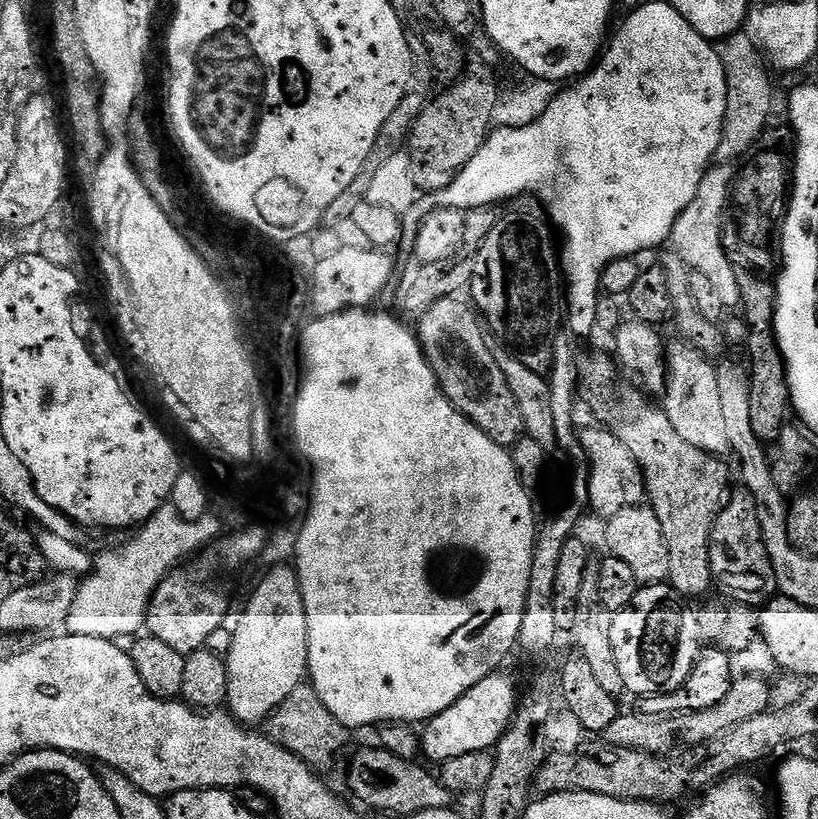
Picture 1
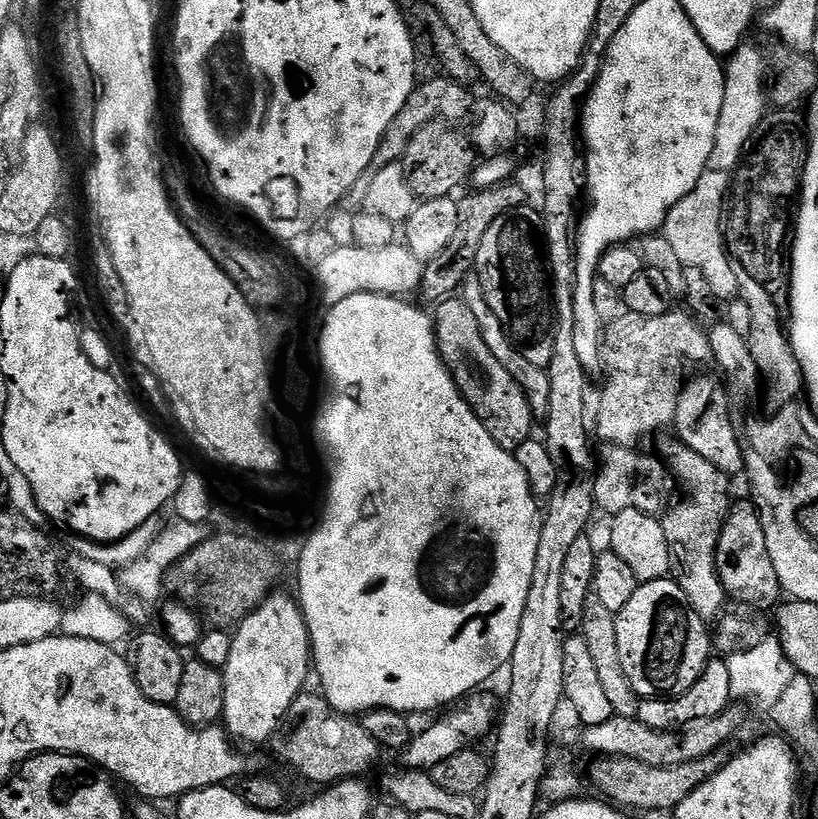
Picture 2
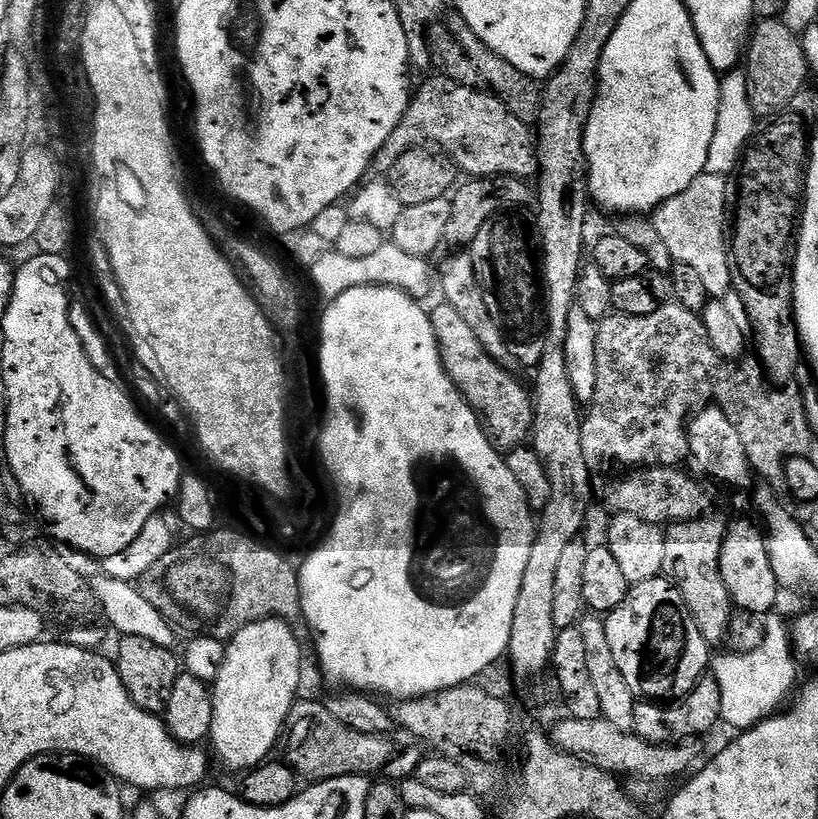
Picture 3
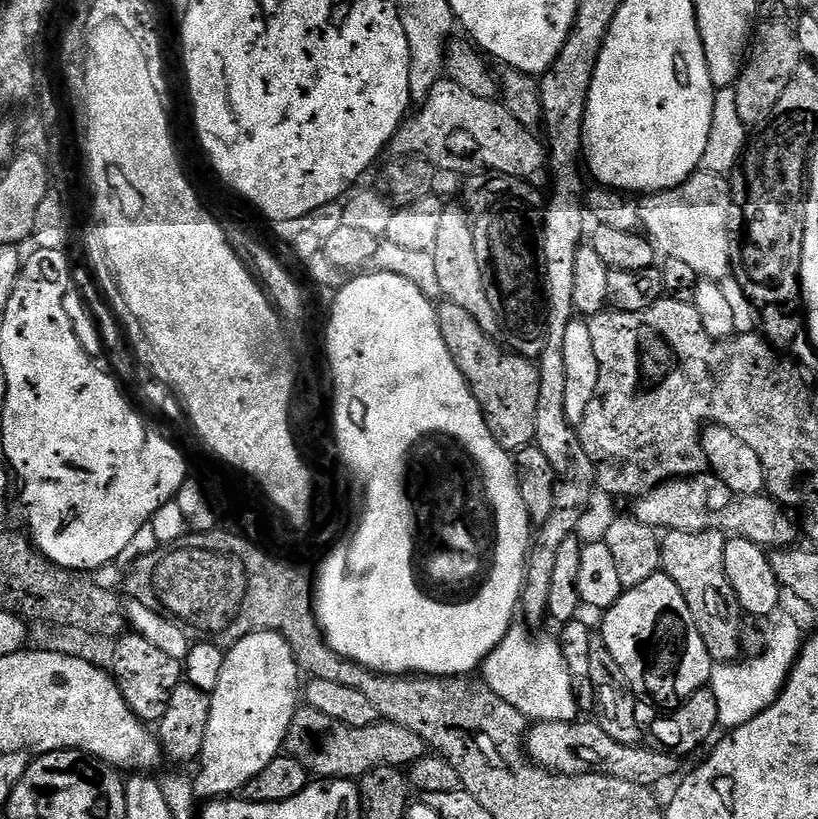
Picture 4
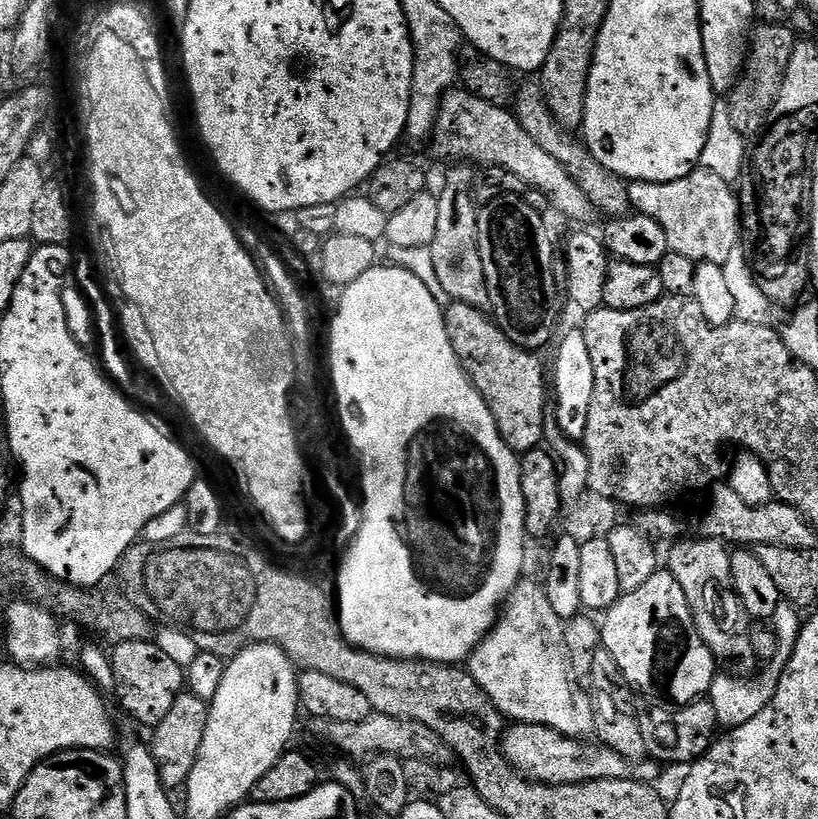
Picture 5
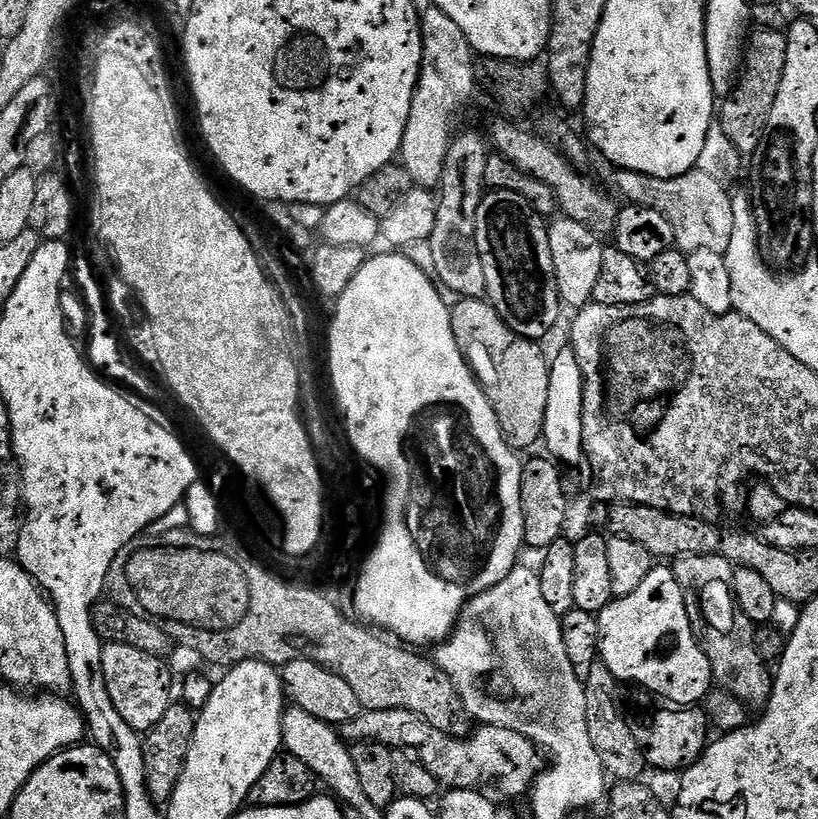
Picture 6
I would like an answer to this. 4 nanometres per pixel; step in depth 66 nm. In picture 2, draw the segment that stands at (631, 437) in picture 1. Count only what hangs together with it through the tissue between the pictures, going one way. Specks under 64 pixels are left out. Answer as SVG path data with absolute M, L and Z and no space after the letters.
M679 439L662 441L658 452L672 473L679 491L685 492L684 500L677 499L662 520L672 559L671 579L683 590L690 606L703 620L716 622L726 608L726 593L716 569L716 547L728 511L734 503L733 497L728 497L729 477Z

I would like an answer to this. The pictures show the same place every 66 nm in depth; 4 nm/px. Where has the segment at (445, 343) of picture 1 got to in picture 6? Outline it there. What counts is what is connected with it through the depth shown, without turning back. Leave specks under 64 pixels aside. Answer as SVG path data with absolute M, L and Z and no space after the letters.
M462 298L450 311L460 353L484 389L490 406L494 406L506 442L517 450L539 445L544 438L546 397L550 394L549 357L544 357L537 341L514 334L487 299Z

